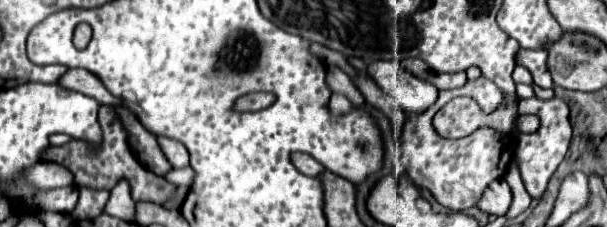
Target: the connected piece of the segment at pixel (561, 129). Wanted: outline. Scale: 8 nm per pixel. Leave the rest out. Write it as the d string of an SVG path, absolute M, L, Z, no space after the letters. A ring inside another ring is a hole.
M536 97L521 100L518 103L518 114L532 114L540 118L540 128L532 134L520 134L518 136L518 144L516 144L516 160L518 160L518 168L522 174L522 182L526 192L532 198L540 198L548 186L550 176L554 174L554 170L558 168L558 164L562 162L570 138L572 138L572 126L570 126L570 109L568 104L559 98L554 97L551 100L544 101Z

